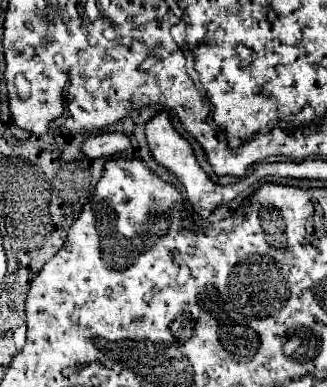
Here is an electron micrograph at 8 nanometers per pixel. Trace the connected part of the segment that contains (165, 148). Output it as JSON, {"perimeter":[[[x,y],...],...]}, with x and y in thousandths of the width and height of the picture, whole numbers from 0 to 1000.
{"perimeter":[[[483,287],[483,292],[446,318],[446,359],[453,359],[453,375],[459,375],[459,390],[465,390],[471,411],[477,411],[489,426],[514,432],[514,437],[550,463],[550,473],[569,483],[575,514],[581,514],[593,545],[599,545],[618,566],[630,566],[667,530],[697,525],[697,519],[709,514],[709,504],[703,504],[703,478],[697,478],[697,483],[667,478],[667,473],[654,473],[654,468],[624,447],[624,437],[606,426],[606,411],[599,411],[599,395],[593,395],[581,364],[563,359],[563,354],[532,333],[526,307],[520,307],[520,297],[514,297],[508,287]]]}

